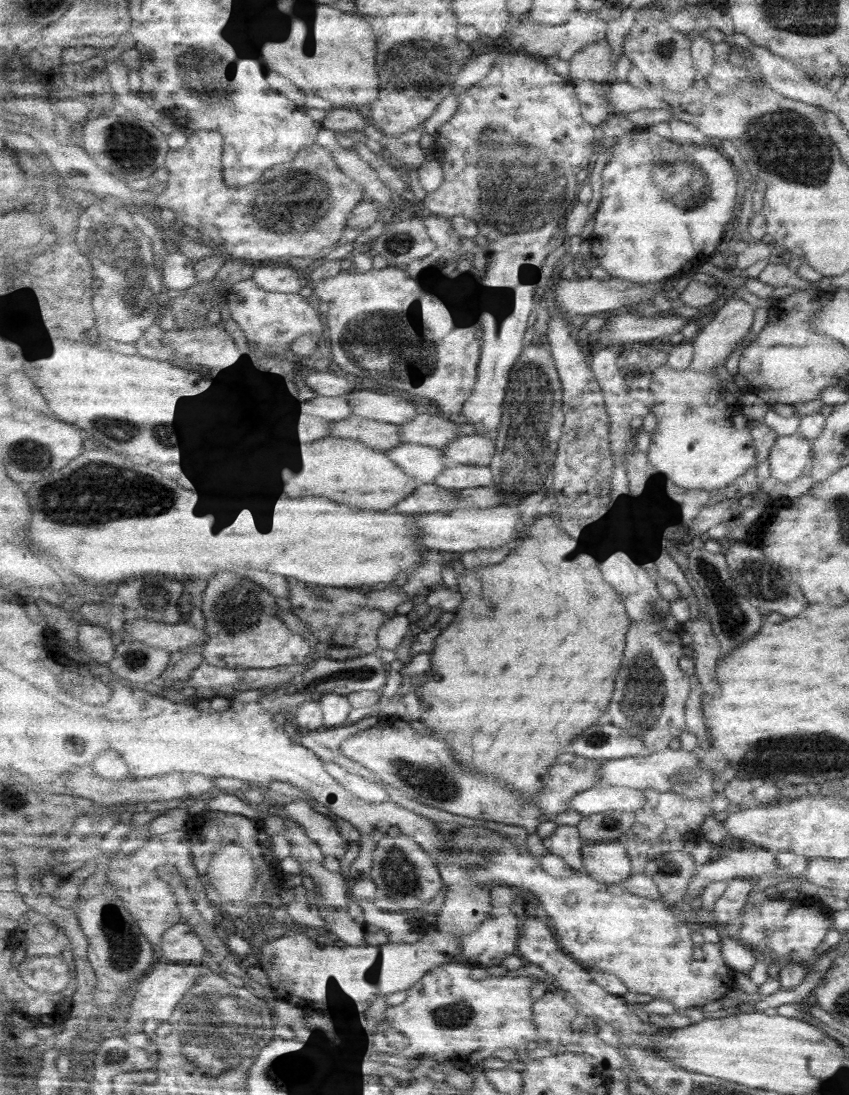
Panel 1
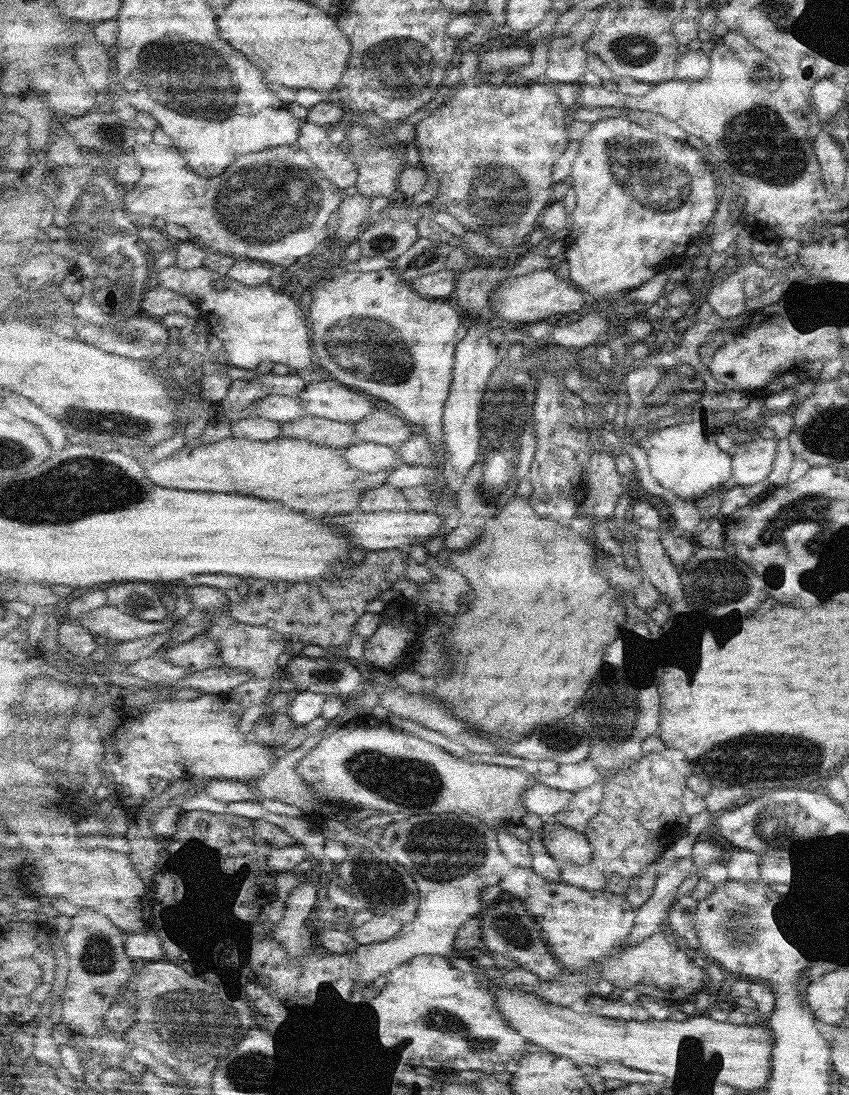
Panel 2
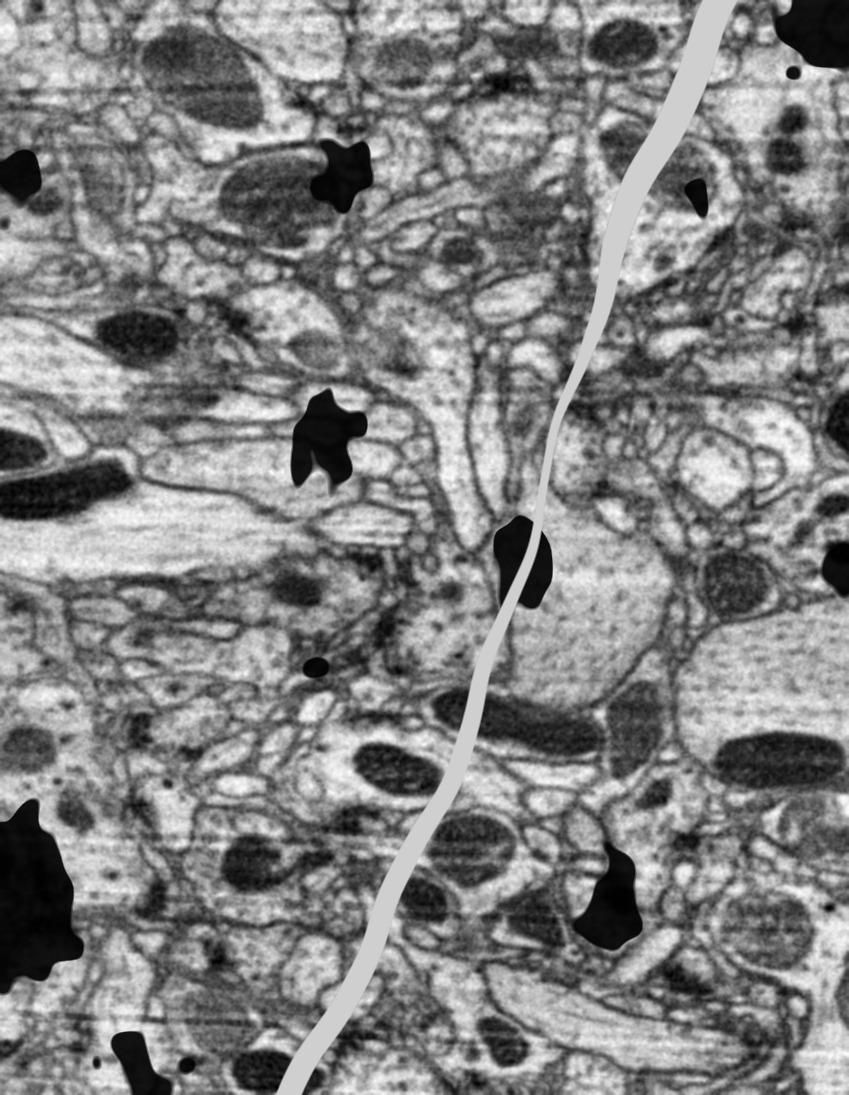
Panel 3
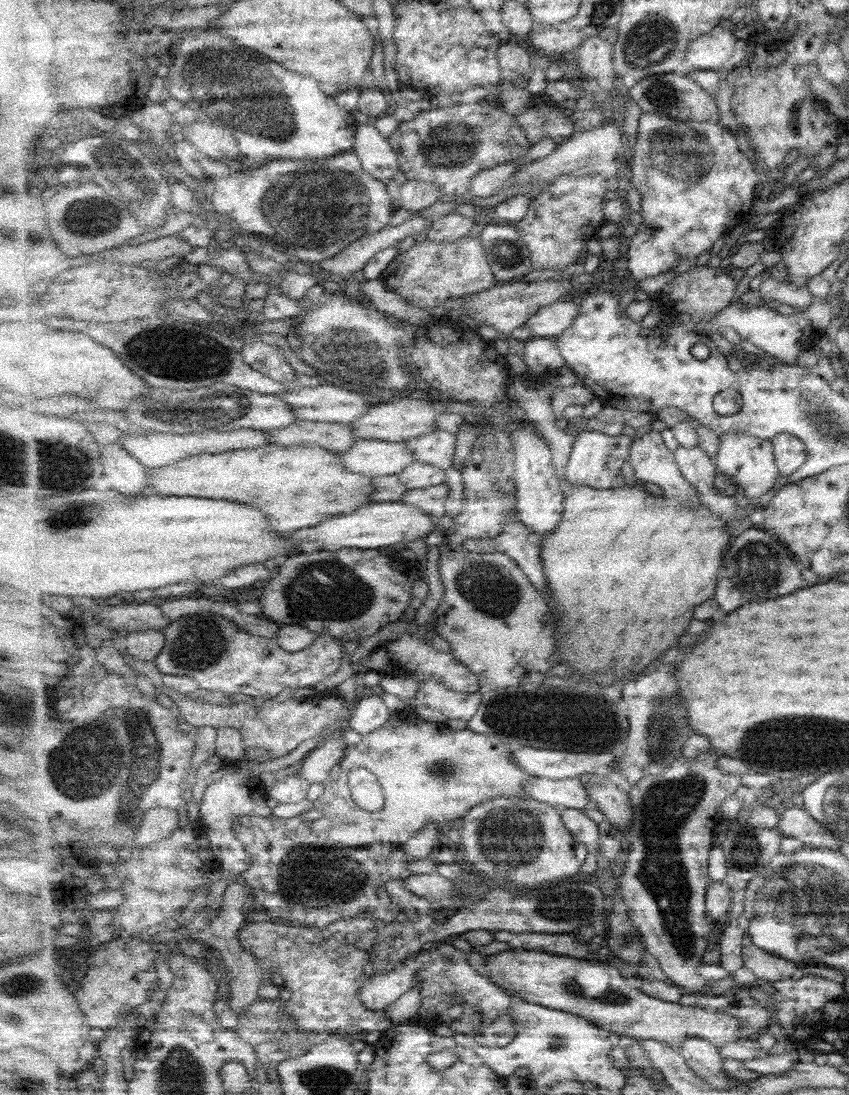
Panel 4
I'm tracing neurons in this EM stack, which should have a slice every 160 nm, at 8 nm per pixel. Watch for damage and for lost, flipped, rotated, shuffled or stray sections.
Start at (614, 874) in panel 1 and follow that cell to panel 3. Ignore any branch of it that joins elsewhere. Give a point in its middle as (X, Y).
(585, 834)

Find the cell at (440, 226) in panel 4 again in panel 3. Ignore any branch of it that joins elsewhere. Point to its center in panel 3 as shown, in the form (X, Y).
(415, 237)

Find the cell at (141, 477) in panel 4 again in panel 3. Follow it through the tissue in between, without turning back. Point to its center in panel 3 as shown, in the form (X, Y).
(66, 438)

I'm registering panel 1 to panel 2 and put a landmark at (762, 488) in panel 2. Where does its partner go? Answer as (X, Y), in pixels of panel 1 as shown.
(785, 486)

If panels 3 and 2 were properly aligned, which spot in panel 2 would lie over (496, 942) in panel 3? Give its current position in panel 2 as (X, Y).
(465, 940)

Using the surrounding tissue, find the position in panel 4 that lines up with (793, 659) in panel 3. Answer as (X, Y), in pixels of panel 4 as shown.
(826, 641)

